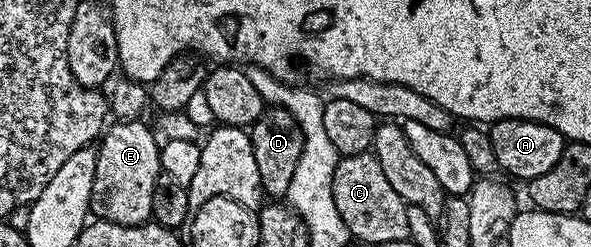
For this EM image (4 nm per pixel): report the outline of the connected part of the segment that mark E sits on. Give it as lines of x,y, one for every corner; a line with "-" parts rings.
117,121
114,124
100,136
101,147
96,148
90,212
98,219
128,227
148,223
151,219
151,193
155,193
155,181
163,174
158,136
145,121

